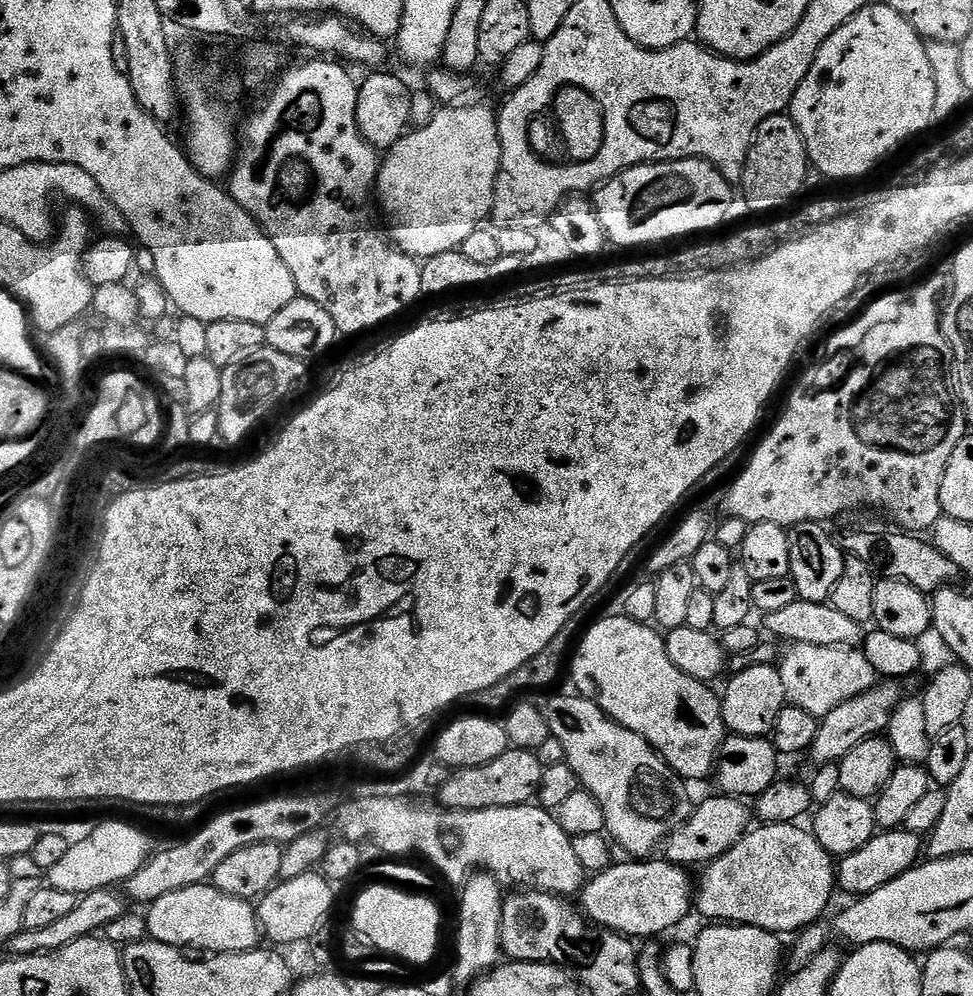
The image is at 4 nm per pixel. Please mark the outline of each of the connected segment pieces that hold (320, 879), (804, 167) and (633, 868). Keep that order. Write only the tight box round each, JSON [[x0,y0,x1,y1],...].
[[255,870,333,946],[742,114,810,214],[578,858,694,938]]

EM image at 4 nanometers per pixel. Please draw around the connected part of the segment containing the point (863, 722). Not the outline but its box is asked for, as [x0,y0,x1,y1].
[810,682,901,765]

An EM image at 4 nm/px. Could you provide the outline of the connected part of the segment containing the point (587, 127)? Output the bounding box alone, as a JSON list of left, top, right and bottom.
[526,78,600,168]

